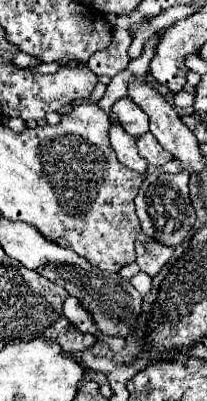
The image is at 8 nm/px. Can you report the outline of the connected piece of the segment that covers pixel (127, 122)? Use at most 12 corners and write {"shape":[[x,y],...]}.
{"shape":[[131,97],[111,109],[115,121],[129,135],[149,131],[149,117]]}

